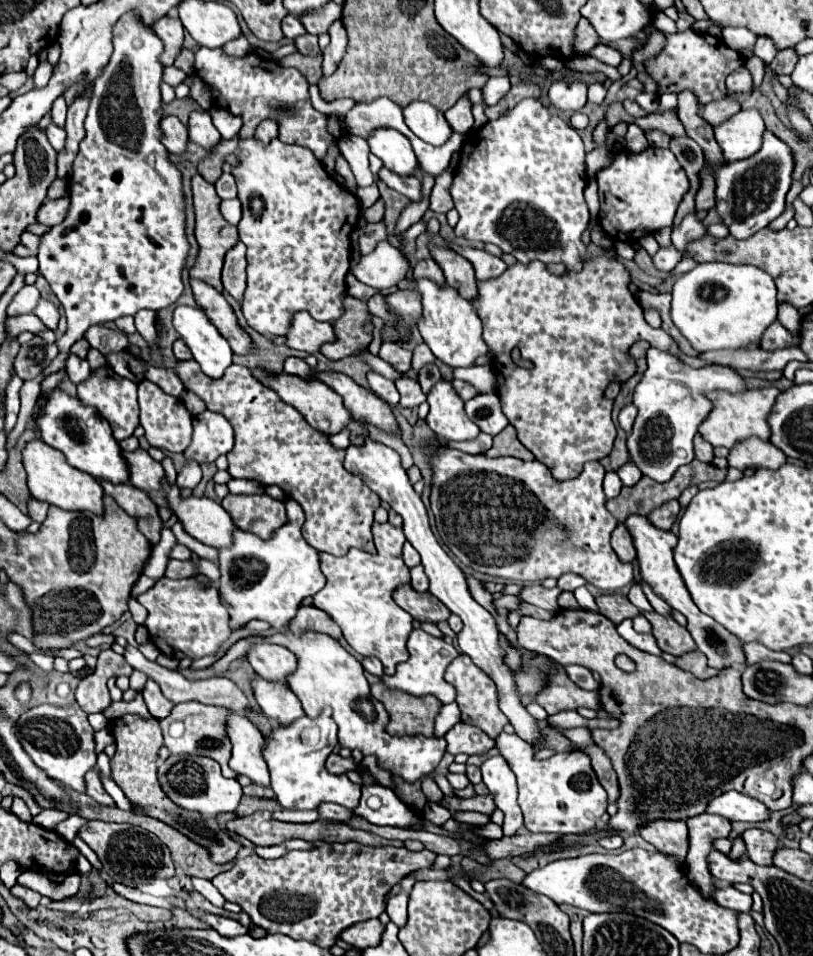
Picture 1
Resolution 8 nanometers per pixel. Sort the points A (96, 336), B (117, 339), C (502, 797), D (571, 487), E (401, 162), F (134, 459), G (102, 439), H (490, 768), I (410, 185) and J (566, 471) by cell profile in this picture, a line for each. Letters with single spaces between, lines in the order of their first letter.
A B
C H
D
E
F
G
I
J

